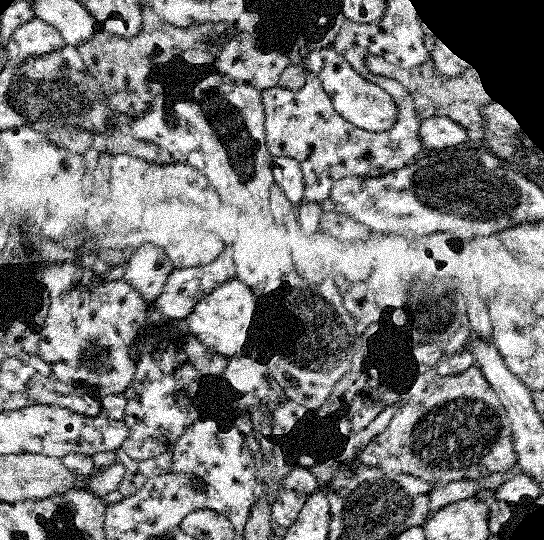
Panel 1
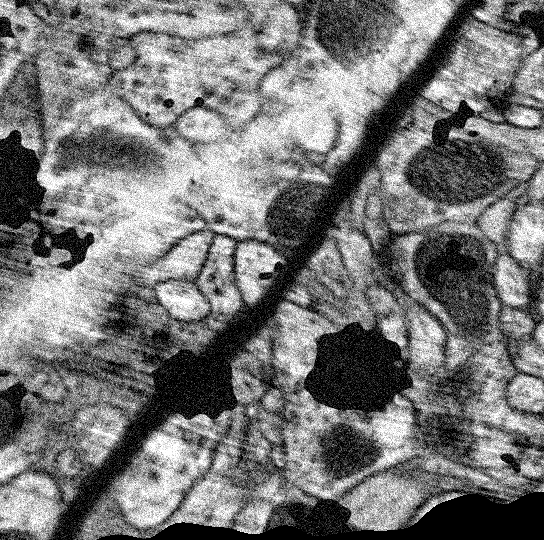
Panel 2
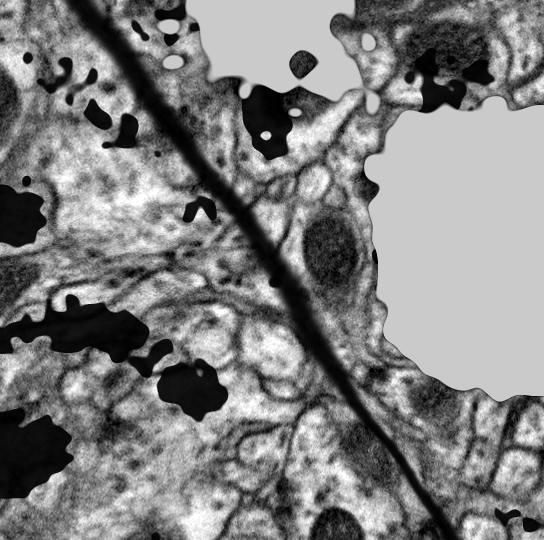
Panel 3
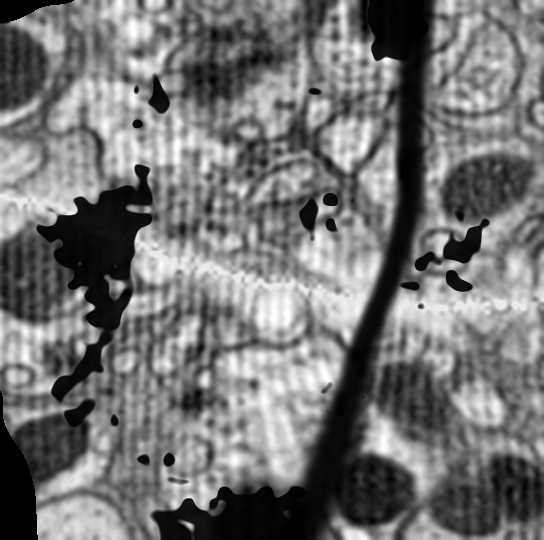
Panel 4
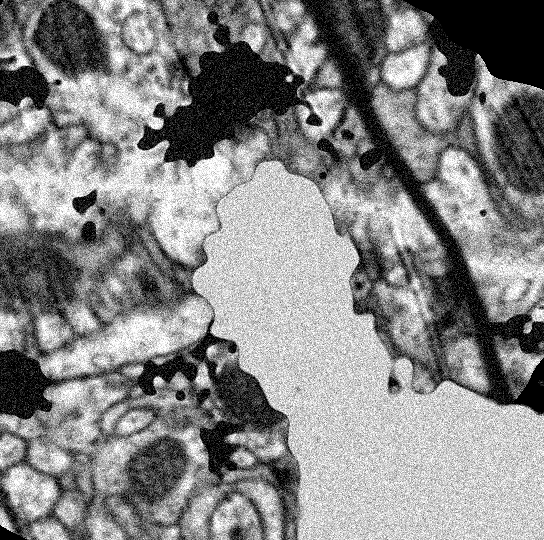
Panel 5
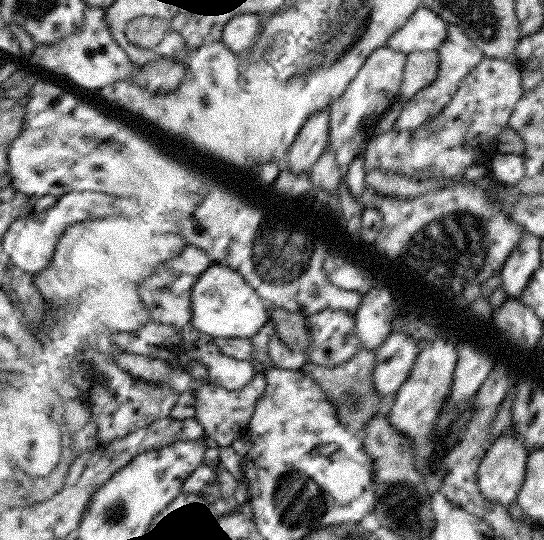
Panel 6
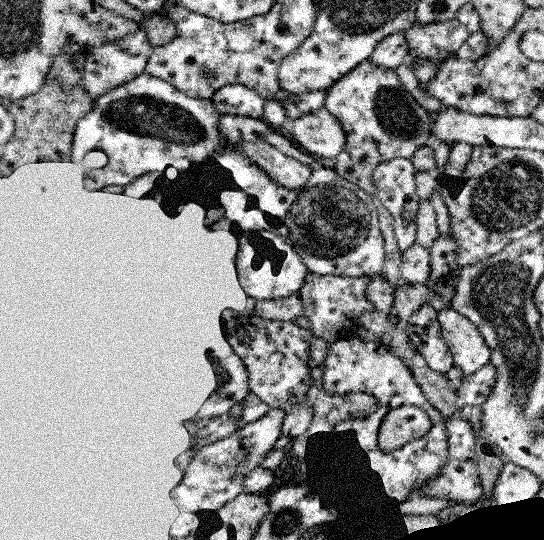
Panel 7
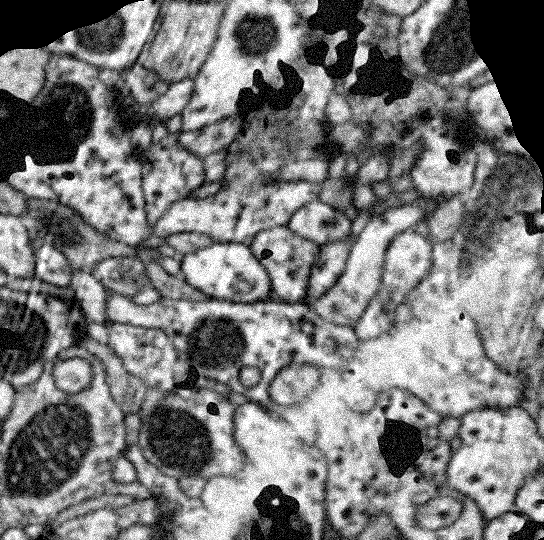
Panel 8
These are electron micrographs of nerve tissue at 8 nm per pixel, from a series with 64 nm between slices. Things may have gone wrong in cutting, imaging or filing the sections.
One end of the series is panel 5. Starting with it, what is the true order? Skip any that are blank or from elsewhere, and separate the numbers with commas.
5, 4, 3, 8, 6, 2, 1, 7

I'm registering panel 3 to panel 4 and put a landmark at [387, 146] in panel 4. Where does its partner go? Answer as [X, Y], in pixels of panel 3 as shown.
[296, 227]

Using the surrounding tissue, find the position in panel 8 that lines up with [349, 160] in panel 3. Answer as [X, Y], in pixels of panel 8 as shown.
[190, 521]

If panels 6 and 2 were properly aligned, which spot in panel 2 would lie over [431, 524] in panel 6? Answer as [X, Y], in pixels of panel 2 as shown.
[475, 442]

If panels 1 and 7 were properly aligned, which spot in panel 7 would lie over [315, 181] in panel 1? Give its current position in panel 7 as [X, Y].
[261, 82]

